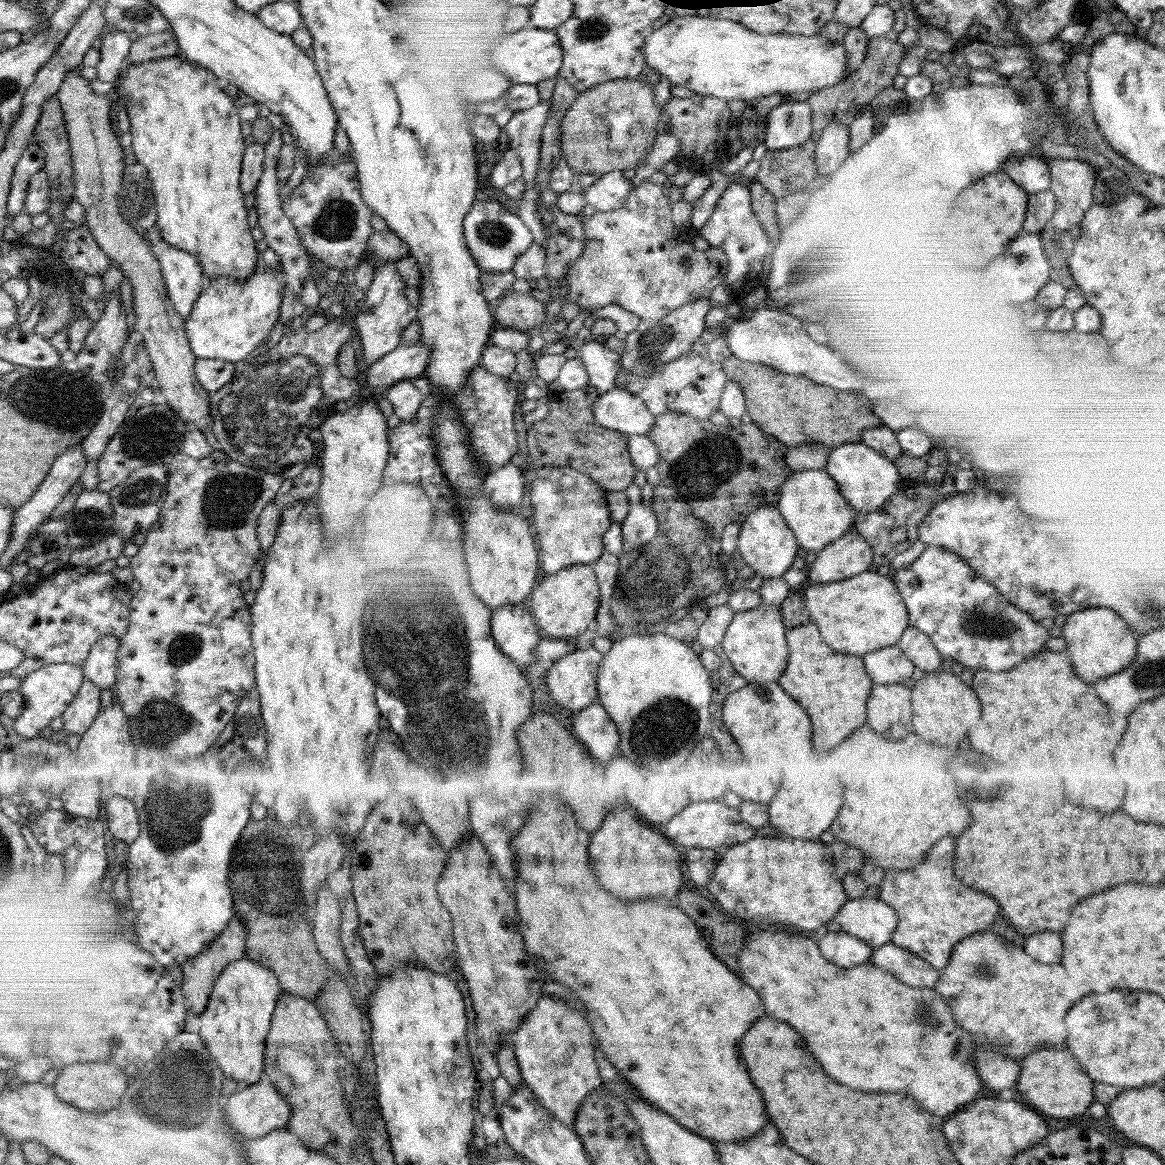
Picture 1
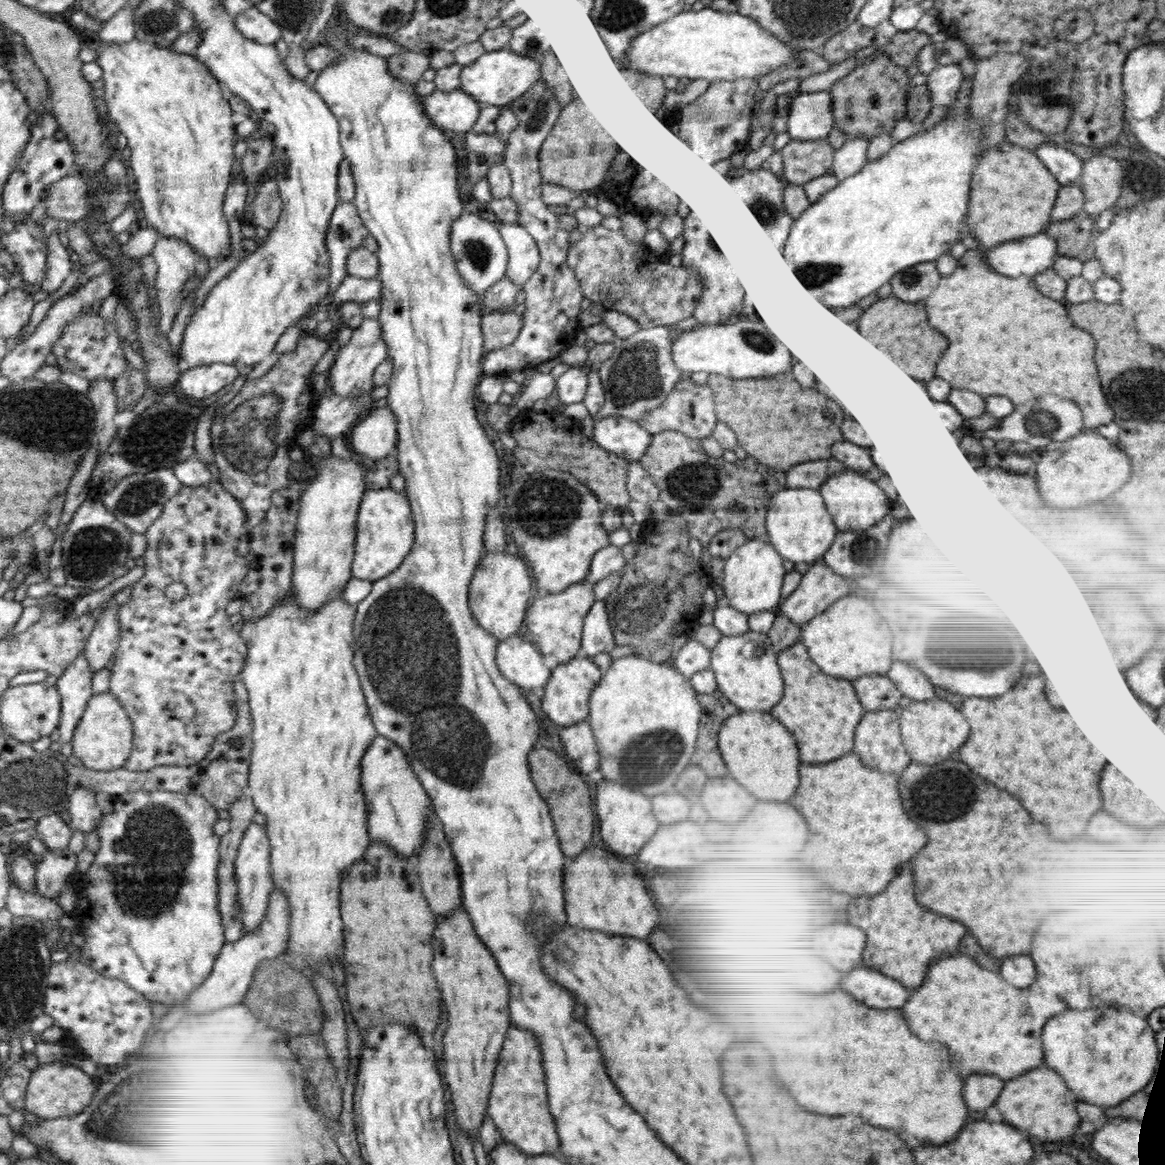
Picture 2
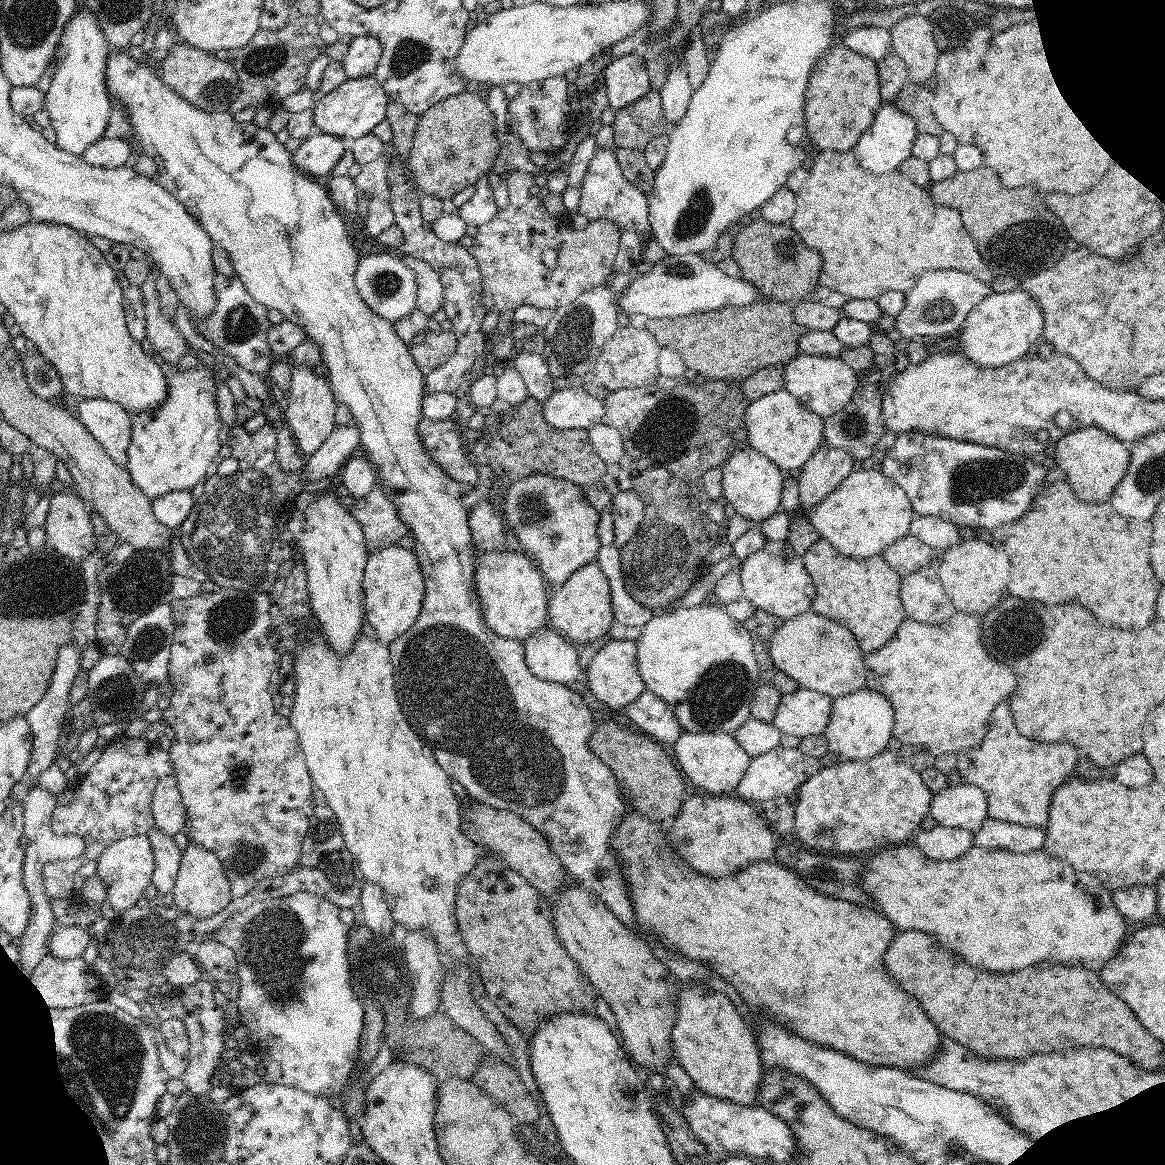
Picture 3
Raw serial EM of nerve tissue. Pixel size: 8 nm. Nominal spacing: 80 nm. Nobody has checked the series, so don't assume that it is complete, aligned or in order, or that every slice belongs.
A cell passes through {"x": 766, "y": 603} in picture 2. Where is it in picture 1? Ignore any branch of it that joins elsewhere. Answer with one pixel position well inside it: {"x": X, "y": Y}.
{"x": 767, "y": 542}

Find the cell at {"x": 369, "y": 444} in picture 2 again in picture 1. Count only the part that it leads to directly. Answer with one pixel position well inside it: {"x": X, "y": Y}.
{"x": 404, "y": 397}

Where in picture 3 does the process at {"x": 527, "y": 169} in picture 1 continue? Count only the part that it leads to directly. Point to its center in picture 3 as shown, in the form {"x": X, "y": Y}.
{"x": 373, "y": 180}

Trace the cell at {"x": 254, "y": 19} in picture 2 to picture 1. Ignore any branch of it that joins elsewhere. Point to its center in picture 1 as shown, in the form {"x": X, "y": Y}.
{"x": 283, "y": 16}

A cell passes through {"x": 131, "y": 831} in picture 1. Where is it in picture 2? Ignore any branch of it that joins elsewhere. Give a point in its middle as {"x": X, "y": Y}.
{"x": 85, "y": 816}

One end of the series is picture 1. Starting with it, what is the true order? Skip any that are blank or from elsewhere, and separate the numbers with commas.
1, 3, 2

